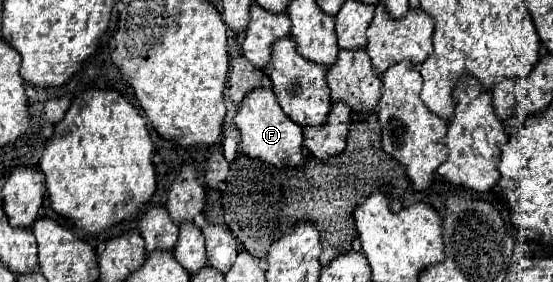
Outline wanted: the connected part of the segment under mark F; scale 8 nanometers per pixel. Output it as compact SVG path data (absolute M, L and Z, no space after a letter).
M272 89L250 91L240 103L240 111L234 117L236 127L242 133L242 151L274 169L300 169L304 167L304 135L302 127L296 125L278 105Z

